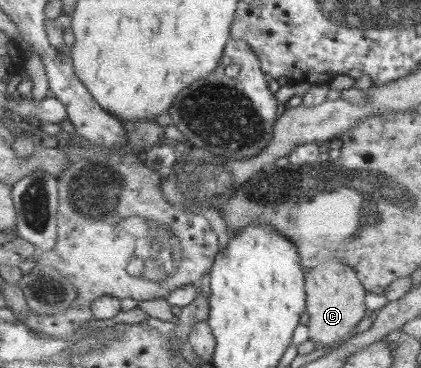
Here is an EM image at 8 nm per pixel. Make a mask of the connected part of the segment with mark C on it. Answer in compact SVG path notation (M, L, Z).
M320 261L304 272L305 313L308 315L307 337L315 347L326 347L337 343L349 335L357 322L369 314L364 306L363 296L366 291L362 288L357 274L345 263L340 261Z

